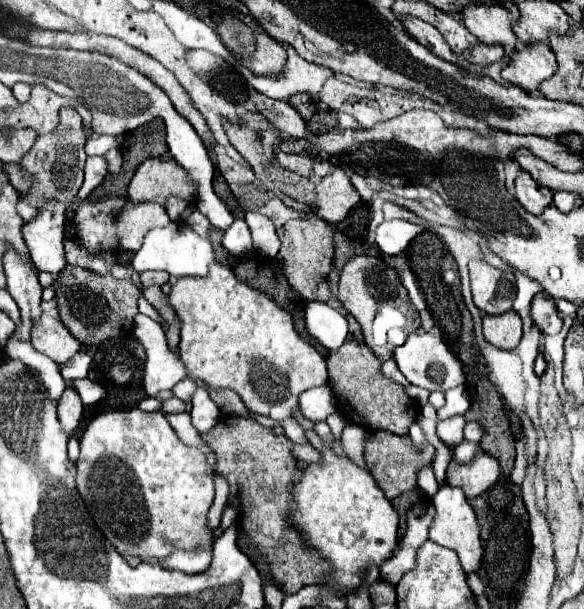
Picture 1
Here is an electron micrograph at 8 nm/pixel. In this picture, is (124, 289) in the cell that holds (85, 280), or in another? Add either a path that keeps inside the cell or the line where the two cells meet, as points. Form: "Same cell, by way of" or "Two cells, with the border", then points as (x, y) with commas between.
Same cell, by way of (105, 283)

